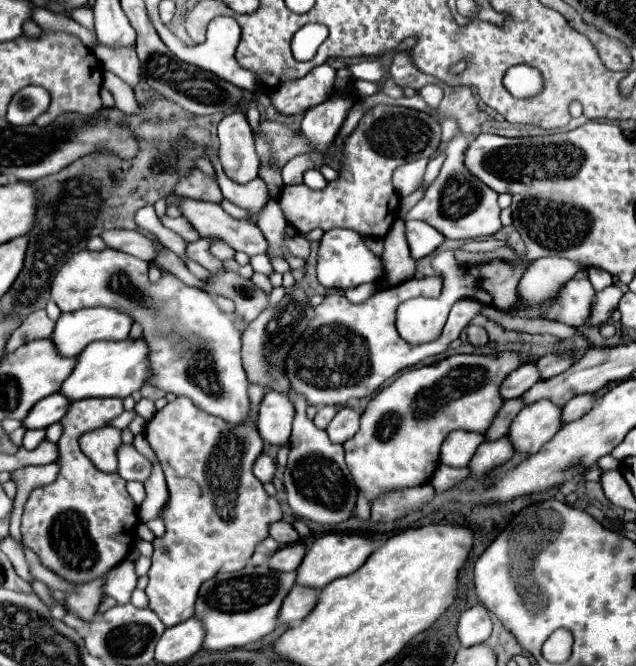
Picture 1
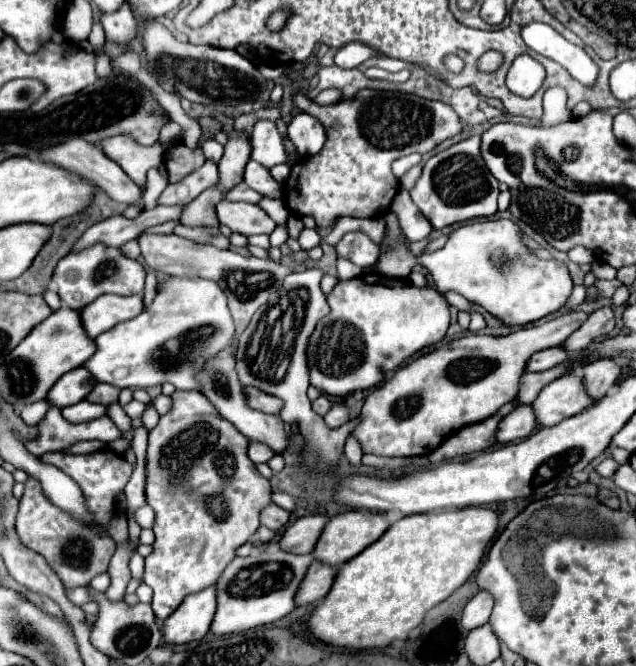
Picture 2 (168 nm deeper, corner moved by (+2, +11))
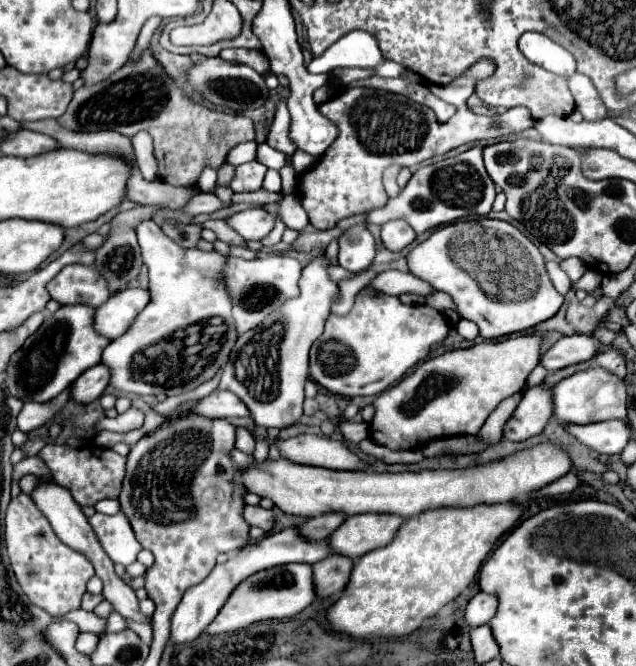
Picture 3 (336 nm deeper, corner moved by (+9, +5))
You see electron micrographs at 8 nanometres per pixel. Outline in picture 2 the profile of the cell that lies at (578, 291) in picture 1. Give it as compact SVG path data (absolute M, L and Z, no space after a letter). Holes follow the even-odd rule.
M484 220L484 222L470 222L450 232L444 248L422 254L416 258L420 266L424 266L430 274L434 274L434 284L440 294L454 290L468 298L470 302L480 304L486 312L498 318L504 326L524 326L528 322L536 322L556 310L560 310L572 292L572 278L568 268L558 260L542 260L526 252L526 244L522 242L522 228L514 220Z

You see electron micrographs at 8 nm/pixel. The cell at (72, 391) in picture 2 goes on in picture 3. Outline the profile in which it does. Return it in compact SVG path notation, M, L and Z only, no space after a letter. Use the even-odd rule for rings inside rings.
M97 364L89 370L85 370L85 374L81 374L71 386L71 400L79 402L79 404L89 404L95 398L99 398L105 390L107 390L107 368L103 364Z

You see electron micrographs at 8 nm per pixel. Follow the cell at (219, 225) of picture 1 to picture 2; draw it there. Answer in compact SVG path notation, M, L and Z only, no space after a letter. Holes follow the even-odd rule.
M228 202L218 204L218 220L226 224L232 232L250 236L250 234L270 234L276 224L274 220L258 206L250 202Z

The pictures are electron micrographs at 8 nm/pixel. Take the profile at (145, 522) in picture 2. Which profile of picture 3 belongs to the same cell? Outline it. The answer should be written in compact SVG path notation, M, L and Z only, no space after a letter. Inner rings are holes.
M95 514L89 518L103 550L109 554L113 562L119 562L123 566L129 566L137 560L137 552L141 550L139 540L135 538L135 532L131 528L131 522L125 514L105 516Z

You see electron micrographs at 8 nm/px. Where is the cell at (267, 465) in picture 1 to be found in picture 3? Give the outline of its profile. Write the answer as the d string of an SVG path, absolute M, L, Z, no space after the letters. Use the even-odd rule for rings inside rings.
M237 428L237 444L235 444L237 450L245 452L245 454L253 454L255 450L255 440L253 436L249 434L247 428Z

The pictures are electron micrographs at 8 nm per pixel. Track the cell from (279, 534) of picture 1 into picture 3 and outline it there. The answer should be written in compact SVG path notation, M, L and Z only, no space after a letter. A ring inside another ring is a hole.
M245 506L243 516L251 526L259 526L265 532L269 532L273 528L273 524L275 524L273 510L265 510L261 506Z

